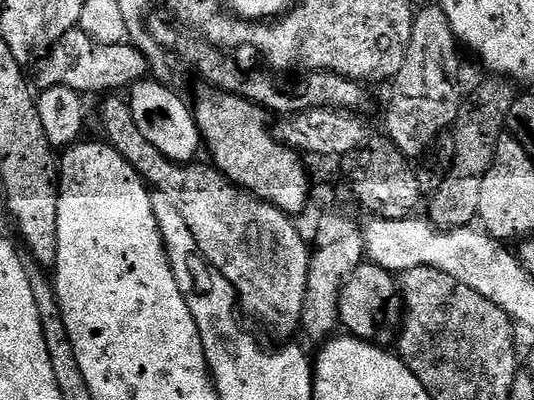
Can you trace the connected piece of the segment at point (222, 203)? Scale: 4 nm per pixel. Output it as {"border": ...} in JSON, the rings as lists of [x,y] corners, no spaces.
{"border":[[[107,97],[103,103],[103,125],[107,129],[106,140],[120,151],[144,176],[148,184],[155,183],[154,190],[160,195],[169,197],[173,205],[177,205],[181,217],[185,217],[185,225],[193,229],[193,237],[197,237],[199,251],[207,258],[208,263],[218,267],[220,273],[233,285],[235,294],[244,312],[247,311],[255,319],[260,319],[267,327],[272,327],[279,335],[291,335],[300,330],[303,321],[303,310],[311,268],[311,251],[309,243],[303,240],[301,232],[295,228],[296,220],[281,209],[268,203],[266,199],[258,199],[251,192],[243,190],[232,183],[227,176],[214,166],[195,167],[186,163],[175,163],[157,145],[149,145],[145,141],[145,133],[137,129],[137,121],[133,121],[131,104],[123,97]]]}

